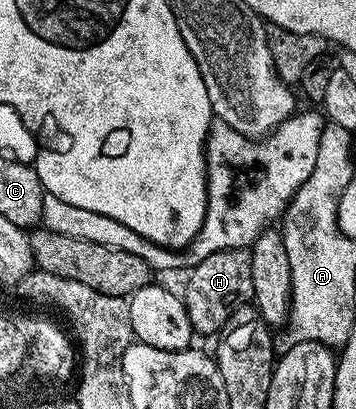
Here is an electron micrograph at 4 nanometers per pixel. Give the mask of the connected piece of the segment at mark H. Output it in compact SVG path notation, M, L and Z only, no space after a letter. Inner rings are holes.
M226 249L218 253L210 253L206 261L191 268L188 284L182 290L182 298L186 305L186 313L190 317L190 325L197 336L212 335L223 332L230 321L234 309L244 303L252 303L254 280L250 278L251 250Z

